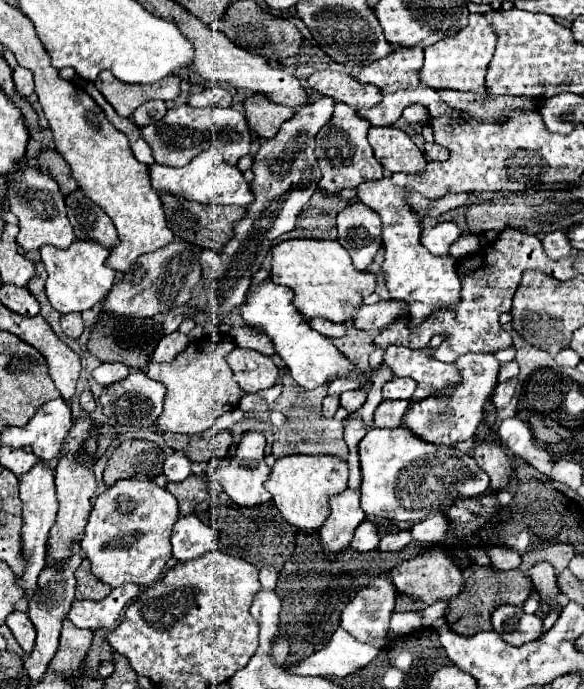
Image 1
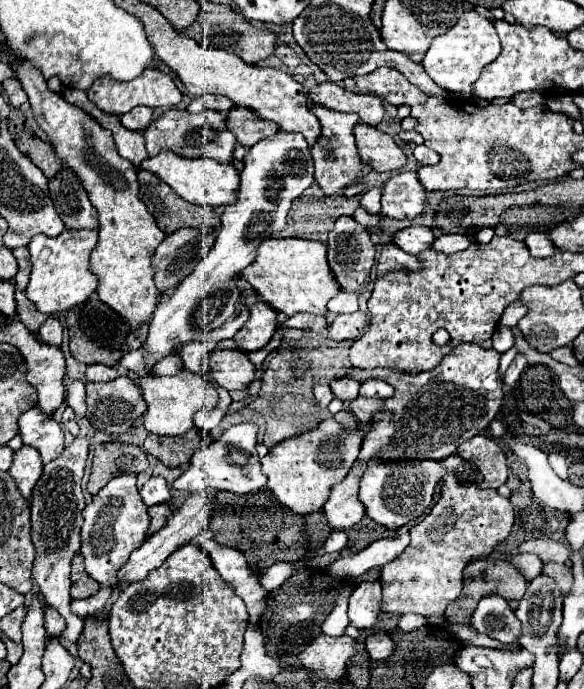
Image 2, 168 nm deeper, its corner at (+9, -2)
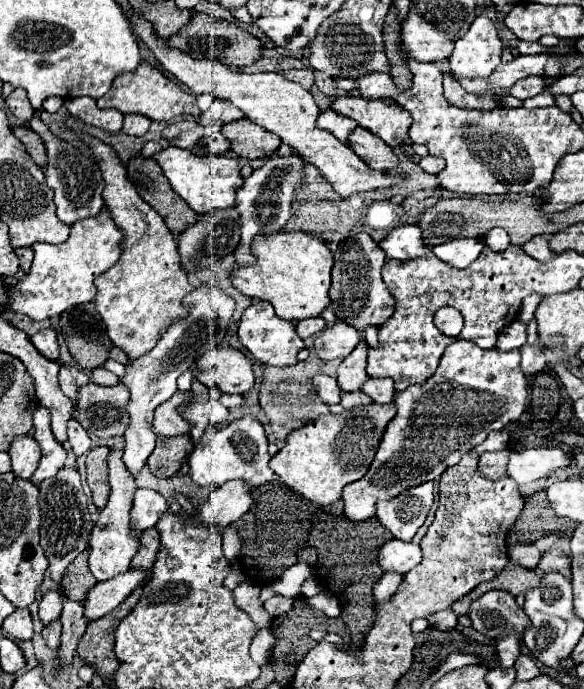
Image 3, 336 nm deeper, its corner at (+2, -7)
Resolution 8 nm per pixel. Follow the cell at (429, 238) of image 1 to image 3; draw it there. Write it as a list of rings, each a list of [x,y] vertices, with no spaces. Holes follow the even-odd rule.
[[[402,225],[392,229],[380,243],[380,249],[390,257],[390,259],[414,259],[420,257],[428,251],[424,247],[424,241],[420,239],[420,227],[418,225]]]

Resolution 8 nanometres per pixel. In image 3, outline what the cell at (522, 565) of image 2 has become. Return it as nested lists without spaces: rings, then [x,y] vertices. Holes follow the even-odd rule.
[[[516,543],[514,547],[510,547],[508,557],[510,557],[510,561],[514,561],[514,563],[518,563],[522,567],[536,569],[536,565],[540,561],[540,551],[530,543]]]

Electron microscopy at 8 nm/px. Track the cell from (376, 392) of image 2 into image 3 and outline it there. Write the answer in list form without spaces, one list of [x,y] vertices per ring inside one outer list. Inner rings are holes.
[[[368,379],[362,385],[362,391],[370,395],[376,403],[390,403],[394,399],[394,381],[392,379]]]

